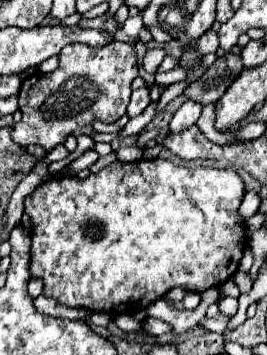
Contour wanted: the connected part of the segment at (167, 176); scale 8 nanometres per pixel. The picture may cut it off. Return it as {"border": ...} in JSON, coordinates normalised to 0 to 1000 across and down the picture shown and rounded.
{"border":[[[521,451],[521,456],[423,456],[416,468],[378,473],[363,490],[341,490],[318,507],[288,496],[184,496],[161,518],[131,530],[116,552],[94,558],[94,603],[124,625],[116,654],[116,783],[161,789],[161,834],[213,845],[258,868],[311,868],[326,879],[401,879],[401,885],[513,885],[543,873],[588,839],[610,839],[640,811],[685,806],[708,823],[760,823],[790,806],[828,806],[858,777],[880,772],[895,732],[918,699],[910,620],[888,603],[888,586],[918,552],[910,507],[873,473],[813,479],[813,473],[700,473],[655,468],[633,451]]]}

